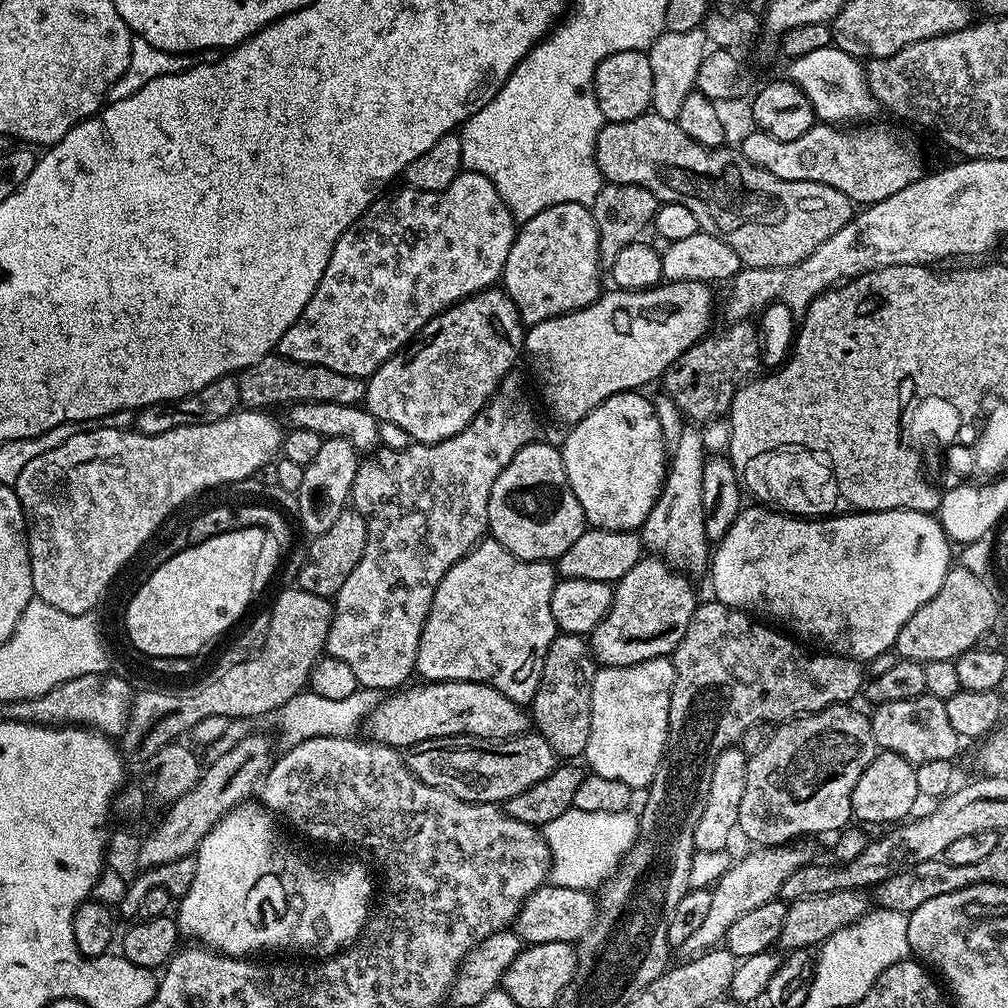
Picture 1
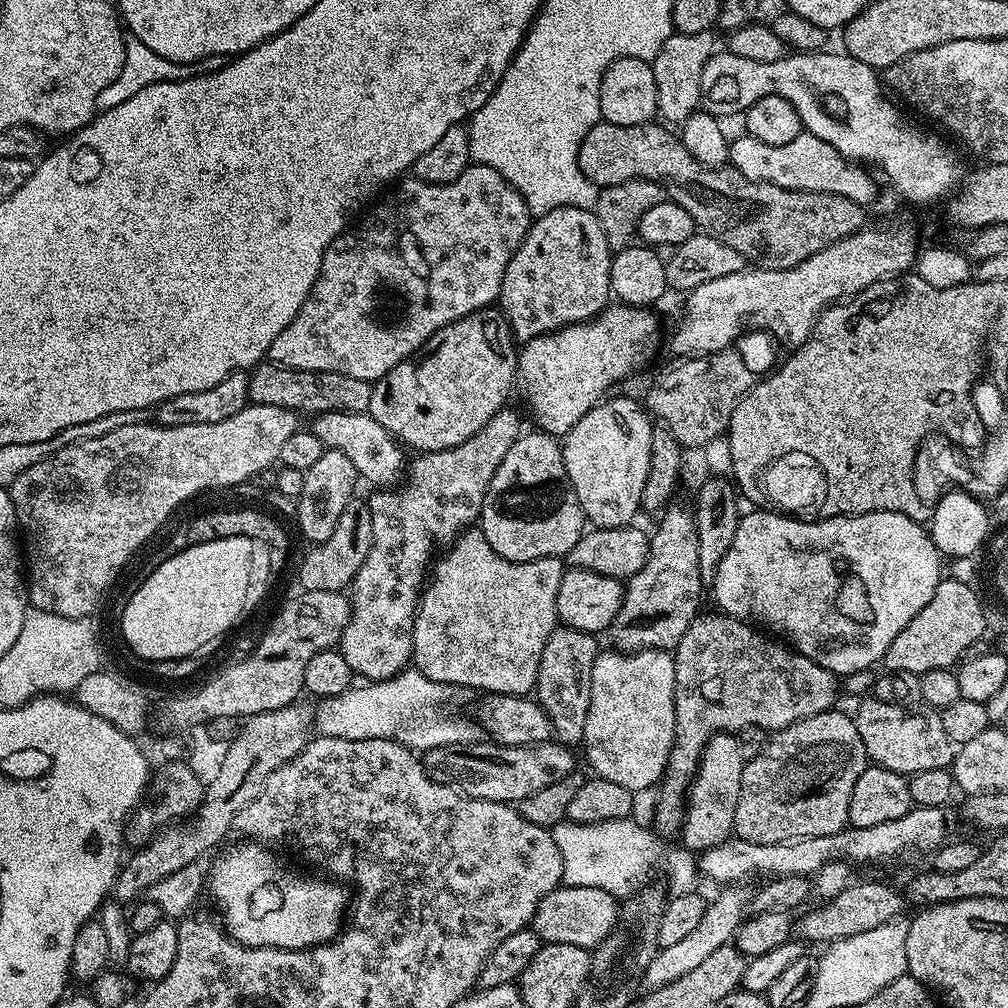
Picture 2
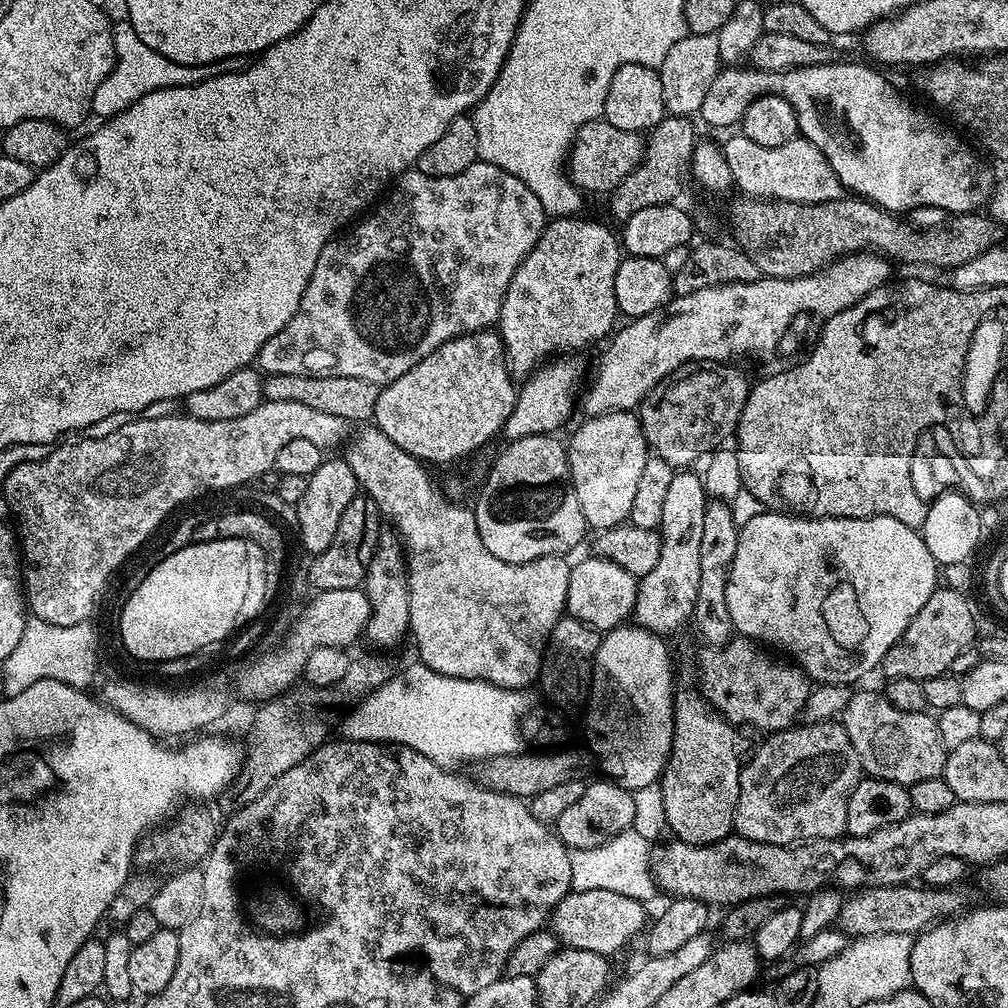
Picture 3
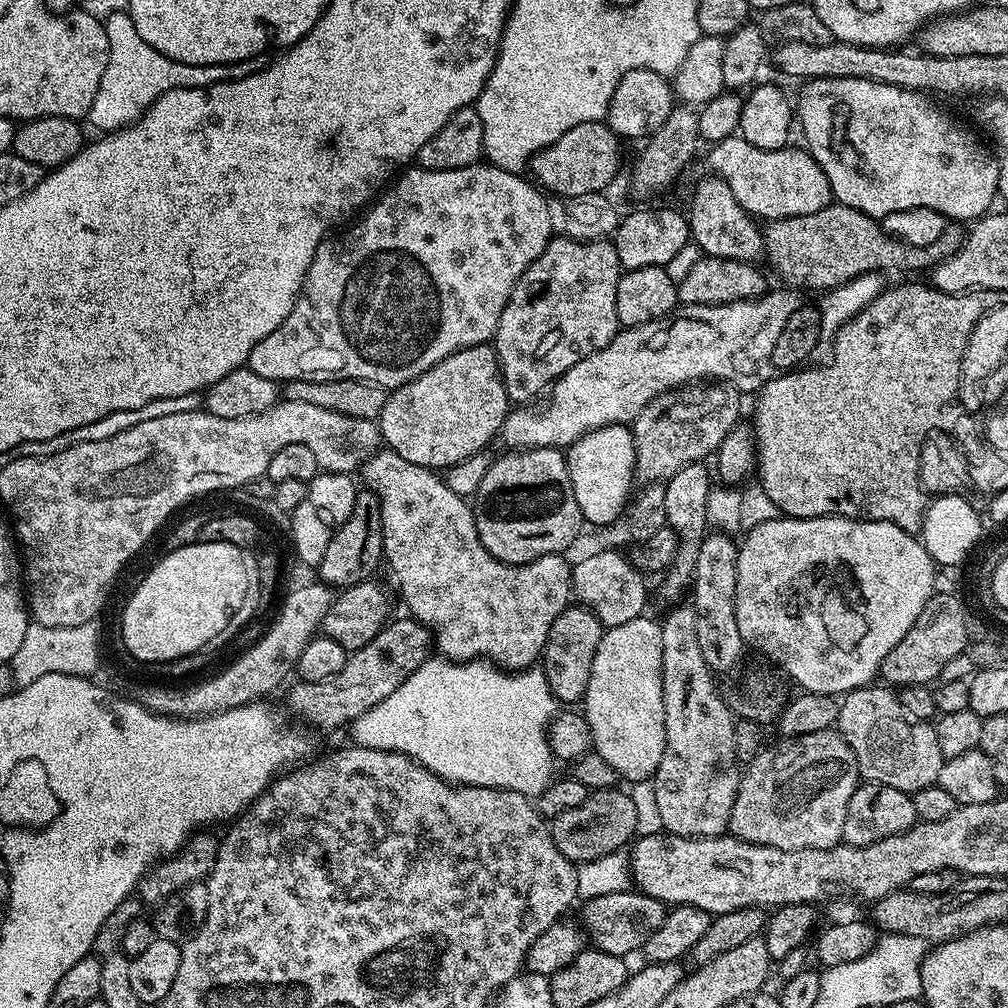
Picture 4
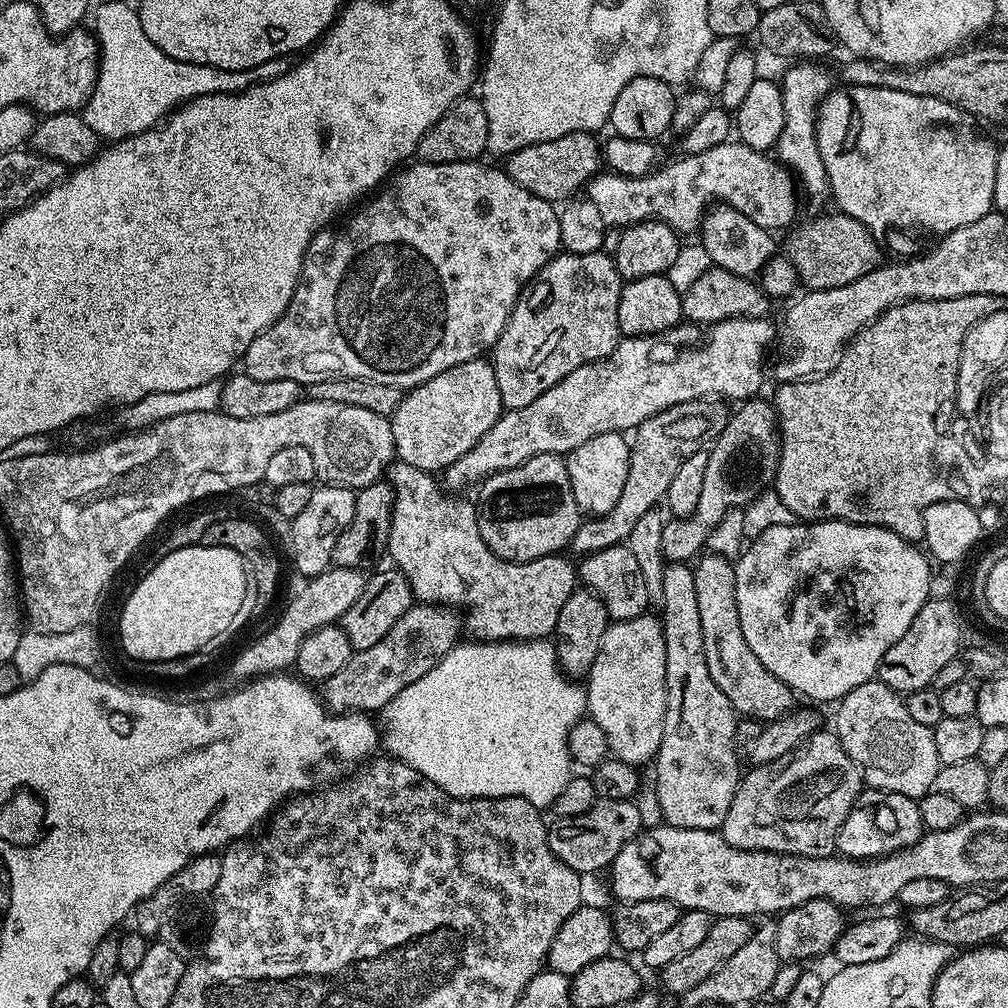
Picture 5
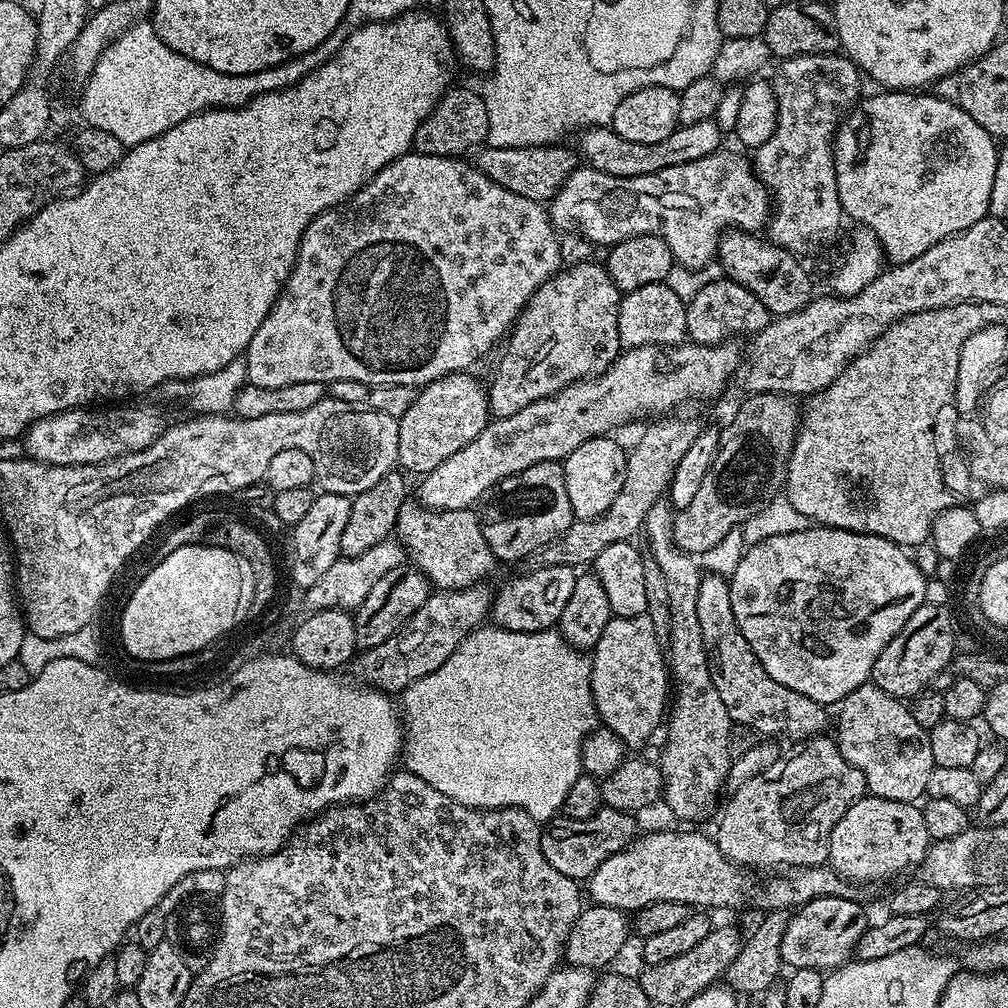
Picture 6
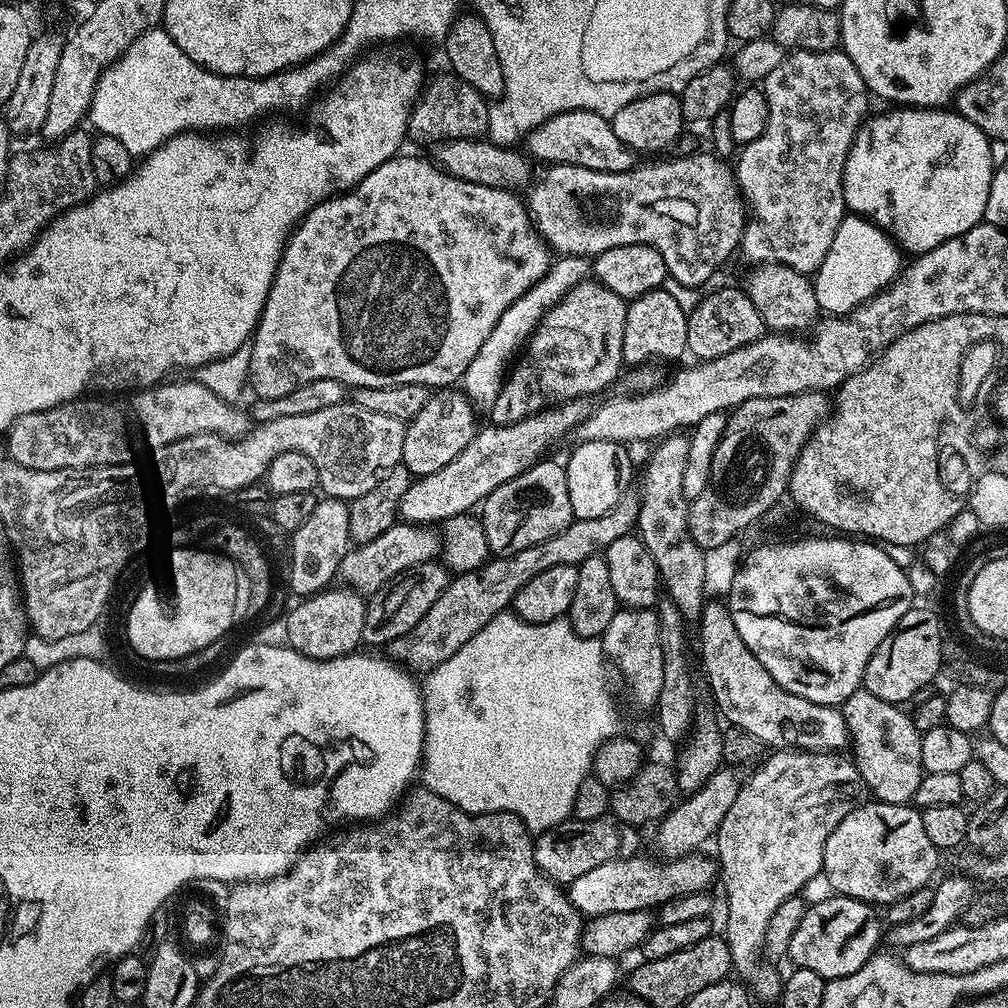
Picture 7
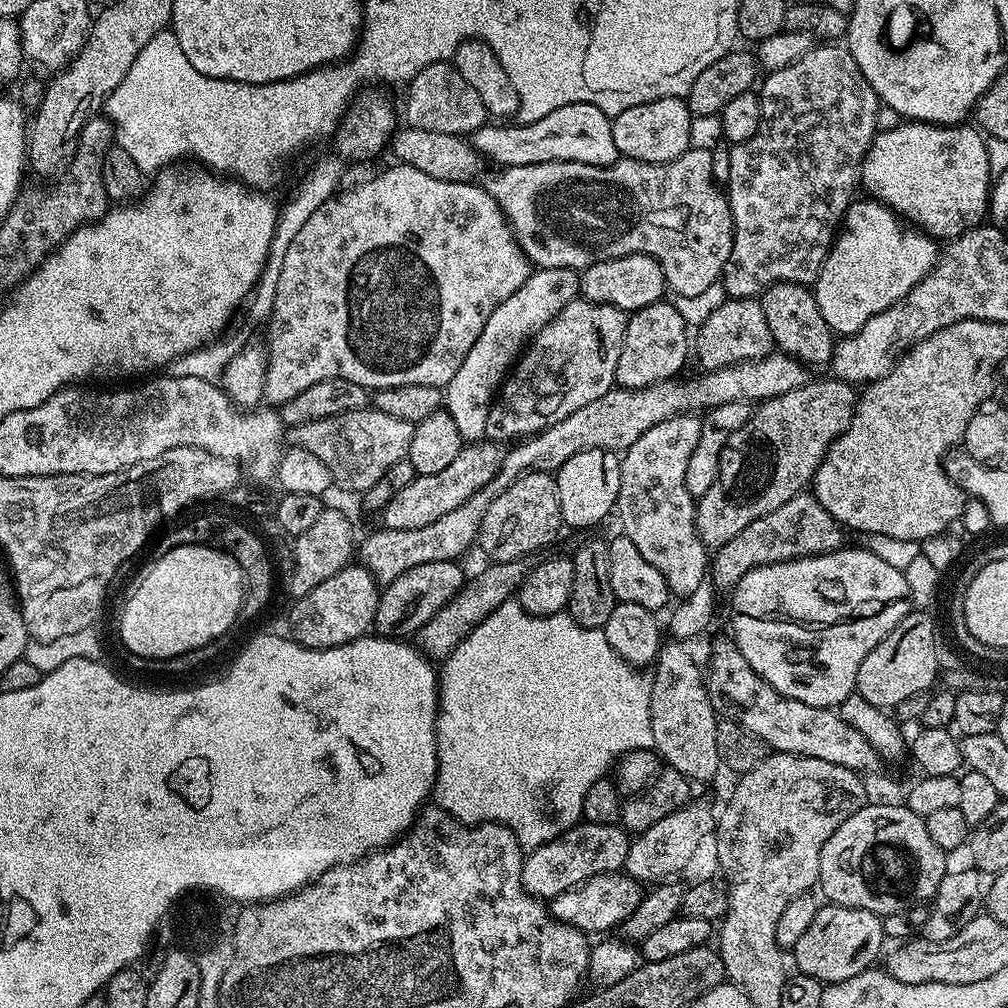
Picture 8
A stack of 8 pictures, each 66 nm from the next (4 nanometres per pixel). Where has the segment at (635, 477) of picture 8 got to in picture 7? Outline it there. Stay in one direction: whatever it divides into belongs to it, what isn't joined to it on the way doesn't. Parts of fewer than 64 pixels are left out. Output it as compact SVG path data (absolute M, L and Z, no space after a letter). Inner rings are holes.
M669 434L653 448L656 449L645 462L644 473L640 476L640 509L636 514L635 531L646 550L650 550L650 558L654 558L654 566L660 571L660 582L667 599L673 600L685 617L696 618L706 603L703 588L705 549L697 546L688 533L689 501L682 494L682 466L686 466L688 436Z

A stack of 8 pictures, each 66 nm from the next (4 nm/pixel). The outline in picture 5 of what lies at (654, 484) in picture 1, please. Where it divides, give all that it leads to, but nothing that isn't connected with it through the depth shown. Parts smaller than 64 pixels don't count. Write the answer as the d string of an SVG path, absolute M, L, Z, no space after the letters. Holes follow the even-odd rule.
M607 432L590 438L590 442L582 442L573 452L567 453L566 463L570 474L570 486L574 490L574 498L578 502L581 513L589 517L604 516L614 510L614 502L622 494L622 486L626 486L626 474L632 464L632 449L627 439L619 432Z

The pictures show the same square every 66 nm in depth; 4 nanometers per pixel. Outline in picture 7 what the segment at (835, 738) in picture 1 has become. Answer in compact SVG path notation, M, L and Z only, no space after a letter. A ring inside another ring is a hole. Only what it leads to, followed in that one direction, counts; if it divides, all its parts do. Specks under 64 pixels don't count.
M776 750L771 755L759 765L761 768L757 772L753 771L749 775L739 790L733 806L722 818L720 828L714 837L714 844L718 876L721 881L724 879L724 892L728 895L728 913L724 916L722 935L730 946L732 967L737 973L740 971L744 975L743 983L757 1001L760 999L776 1002L780 998L781 973L771 972L760 961L760 956L765 955L766 926L770 926L770 918L774 918L774 910L778 910L782 902L803 893L803 888L815 876L821 875L826 838L834 834L838 822L842 822L846 814L860 807L866 796L866 785L855 763L849 757L847 760L844 754Z

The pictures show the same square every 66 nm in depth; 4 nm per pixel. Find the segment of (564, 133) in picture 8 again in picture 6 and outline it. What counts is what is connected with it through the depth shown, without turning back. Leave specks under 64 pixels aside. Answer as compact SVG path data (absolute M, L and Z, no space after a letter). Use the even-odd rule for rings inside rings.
M713 119L680 124L670 134L670 138L662 138L662 142L629 142L627 138L618 135L611 126L585 128L579 136L578 152L583 159L584 156L588 159L585 160L587 167L618 178L634 178L666 170L666 166L682 166L686 162L698 162L698 158L706 158L706 154L714 154L722 148L720 144L722 133Z

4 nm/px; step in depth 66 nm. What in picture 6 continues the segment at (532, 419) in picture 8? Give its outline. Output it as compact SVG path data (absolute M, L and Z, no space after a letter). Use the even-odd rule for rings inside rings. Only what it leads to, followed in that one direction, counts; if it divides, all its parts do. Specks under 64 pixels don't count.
M584 260L567 268L568 265L530 297L510 328L508 345L496 368L496 381L487 389L488 410L493 417L518 414L530 402L561 392L575 380L599 376L622 351L618 338L622 293L614 286L607 267Z

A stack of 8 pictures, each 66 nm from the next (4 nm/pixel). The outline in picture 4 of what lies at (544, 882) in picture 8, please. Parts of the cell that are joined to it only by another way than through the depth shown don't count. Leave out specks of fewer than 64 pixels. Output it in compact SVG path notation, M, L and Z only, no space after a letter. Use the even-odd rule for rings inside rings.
M619 787L589 791L580 806L566 810L550 820L554 846L558 846L558 850L562 850L562 854L566 854L566 858L573 864L579 866L610 855L611 852L621 851L637 835L640 812L635 802L620 791Z

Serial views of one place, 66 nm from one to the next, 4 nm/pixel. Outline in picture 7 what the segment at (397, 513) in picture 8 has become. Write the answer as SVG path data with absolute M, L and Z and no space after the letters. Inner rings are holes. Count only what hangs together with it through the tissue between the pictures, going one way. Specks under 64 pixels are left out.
M583 399L568 400L564 404L543 408L535 416L528 416L522 422L481 427L476 437L466 446L466 450L458 454L458 458L450 458L450 462L446 462L442 470L434 470L434 474L413 479L412 485L400 499L399 519L409 524L440 526L445 520L471 513L491 492L498 490L498 486L510 482L510 478L522 474L531 464L541 459L547 453L544 451L554 447L567 432L568 435L575 433L577 424L581 424L590 411L589 405L584 404L587 403Z

